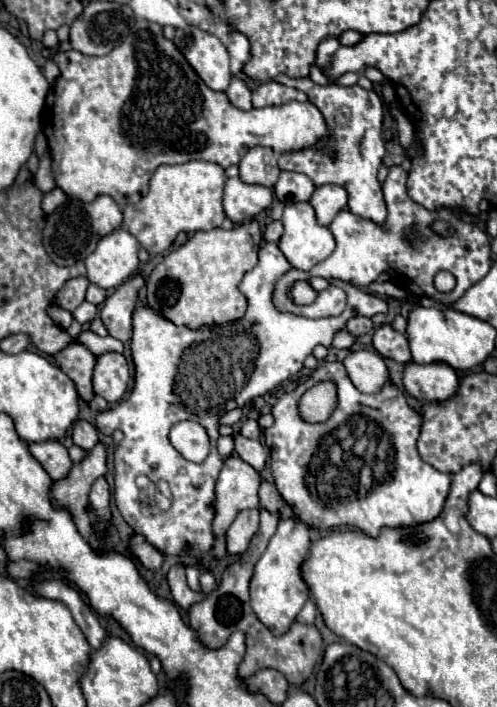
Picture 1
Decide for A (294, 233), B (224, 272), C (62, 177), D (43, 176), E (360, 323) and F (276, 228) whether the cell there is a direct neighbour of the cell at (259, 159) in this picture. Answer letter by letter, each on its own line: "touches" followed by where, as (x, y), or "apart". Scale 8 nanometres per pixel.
A: apart
B: apart
C: touches (253, 147)
D: apart
E: apart
F: apart

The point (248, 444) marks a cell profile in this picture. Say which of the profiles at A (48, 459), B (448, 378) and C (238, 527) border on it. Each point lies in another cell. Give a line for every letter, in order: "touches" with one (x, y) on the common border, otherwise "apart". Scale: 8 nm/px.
A: apart
B: apart
C: apart

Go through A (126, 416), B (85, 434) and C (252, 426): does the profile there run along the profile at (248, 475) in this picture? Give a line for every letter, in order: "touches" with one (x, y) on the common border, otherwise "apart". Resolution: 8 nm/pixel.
A: touches (216, 498)
B: apart
C: apart

